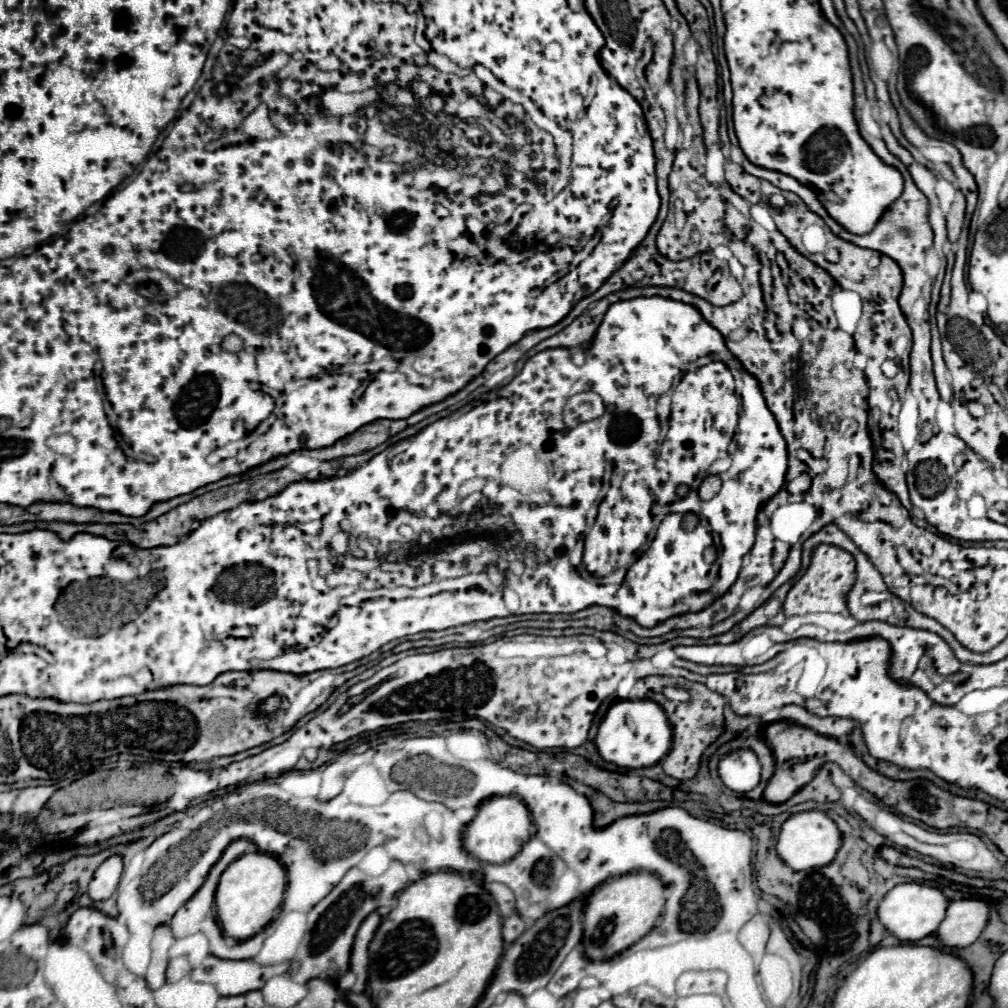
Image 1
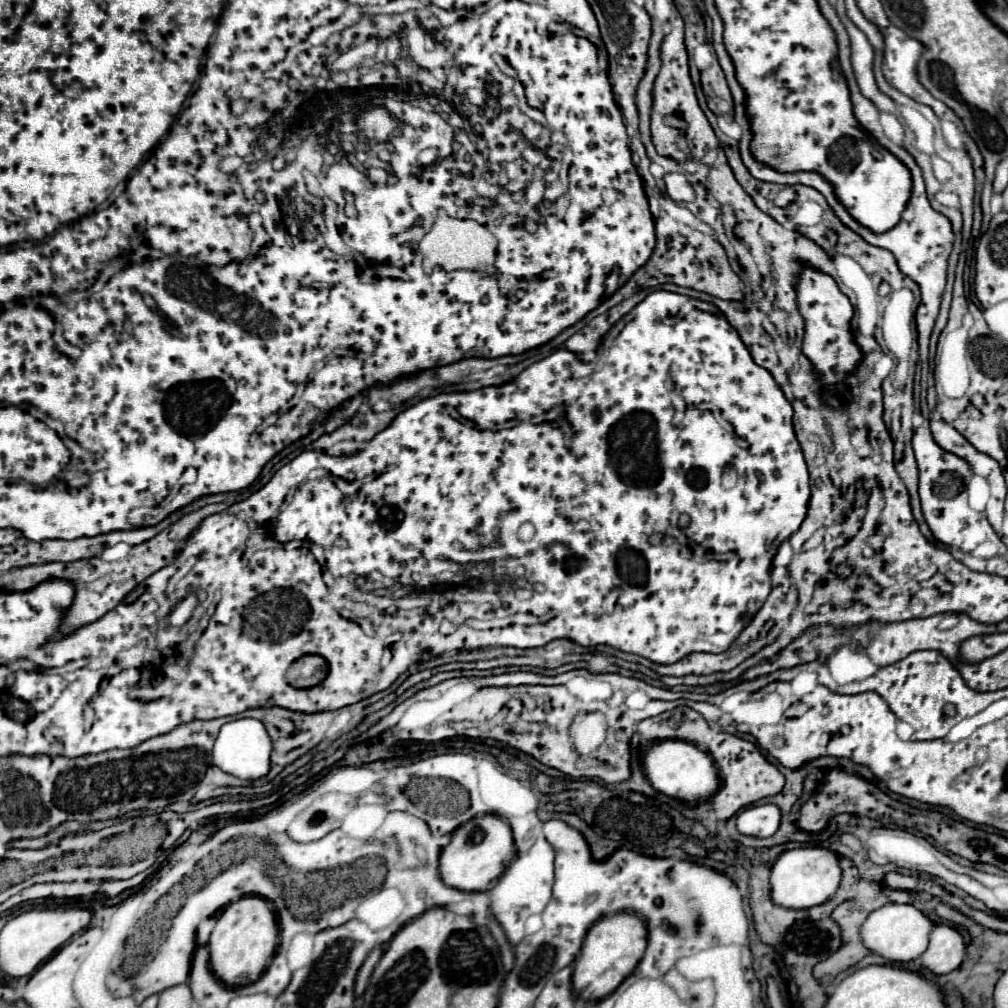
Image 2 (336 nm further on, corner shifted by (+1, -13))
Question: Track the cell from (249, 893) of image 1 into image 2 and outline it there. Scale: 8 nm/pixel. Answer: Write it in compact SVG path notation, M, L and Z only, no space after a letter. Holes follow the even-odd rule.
M245 896L229 904L223 914L217 918L215 930L209 940L209 960L213 974L229 988L239 988L259 980L267 968L267 960L277 950L279 926L273 914L273 908L267 900L259 896Z

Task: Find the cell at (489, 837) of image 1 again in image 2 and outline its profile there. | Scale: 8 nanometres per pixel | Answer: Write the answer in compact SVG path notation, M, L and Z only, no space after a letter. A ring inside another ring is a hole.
M485 814L475 816L473 820L461 824L453 832L451 842L441 850L439 872L441 880L451 888L463 892L483 892L491 880L503 874L503 870L509 866L513 858L515 858L515 844L509 824L495 814Z

